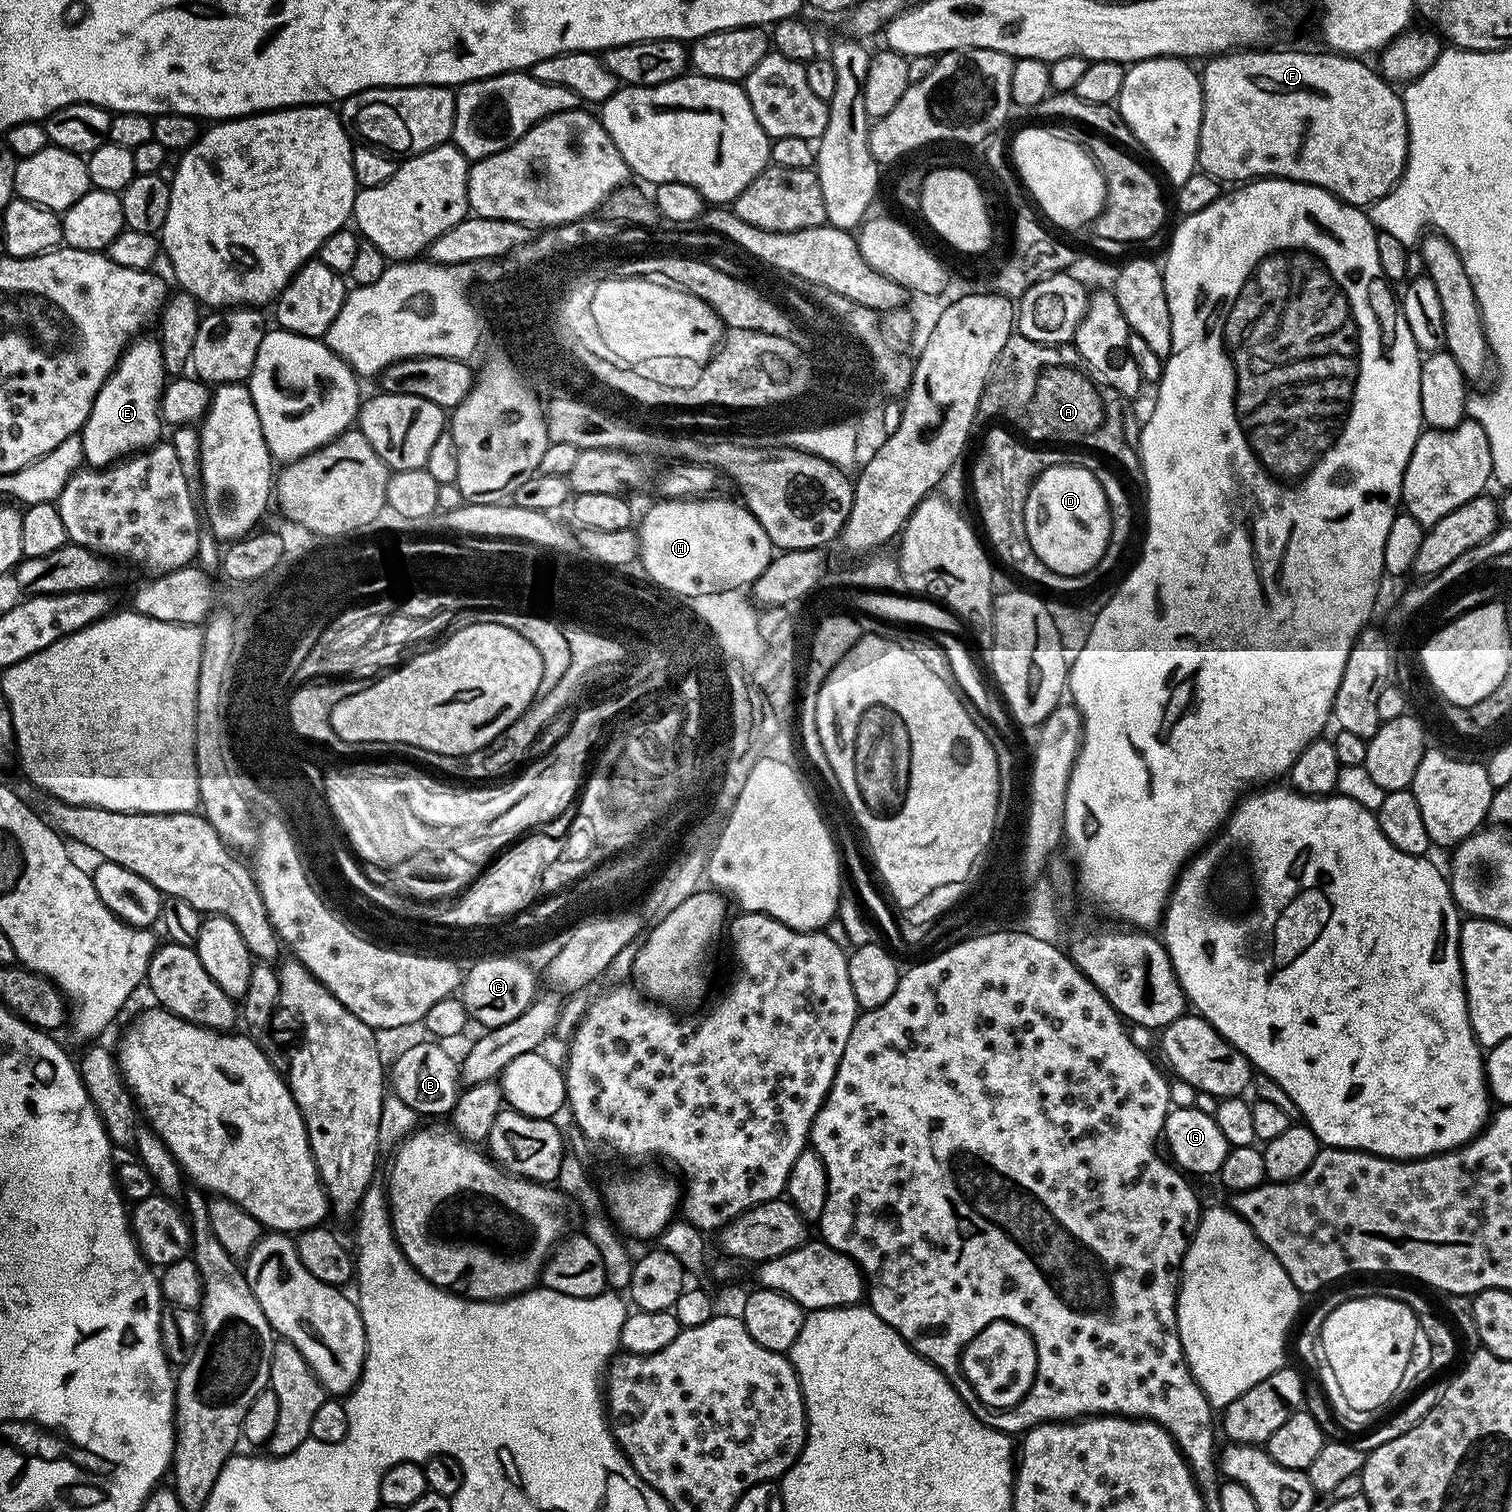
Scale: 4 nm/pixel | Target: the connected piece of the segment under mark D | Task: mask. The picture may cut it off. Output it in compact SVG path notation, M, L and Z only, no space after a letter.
M1057 464L1047 468L1041 476L1032 482L1032 489L1026 498L1024 507L1024 525L1026 538L1038 554L1038 558L1047 568L1054 570L1057 577L1071 578L1089 572L1108 549L1108 539L1112 536L1112 515L1108 512L1106 494L1098 486L1098 478L1090 474L1088 467L1079 468L1073 464Z

